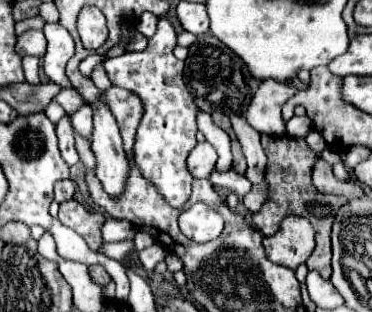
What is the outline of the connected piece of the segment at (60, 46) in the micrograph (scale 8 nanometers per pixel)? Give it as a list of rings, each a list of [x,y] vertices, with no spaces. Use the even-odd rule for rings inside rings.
[[[46,24],[44,34],[48,40],[48,50],[46,56],[42,58],[44,72],[52,82],[70,88],[70,80],[64,74],[64,66],[74,56],[74,40],[68,34],[68,30],[60,24]]]

